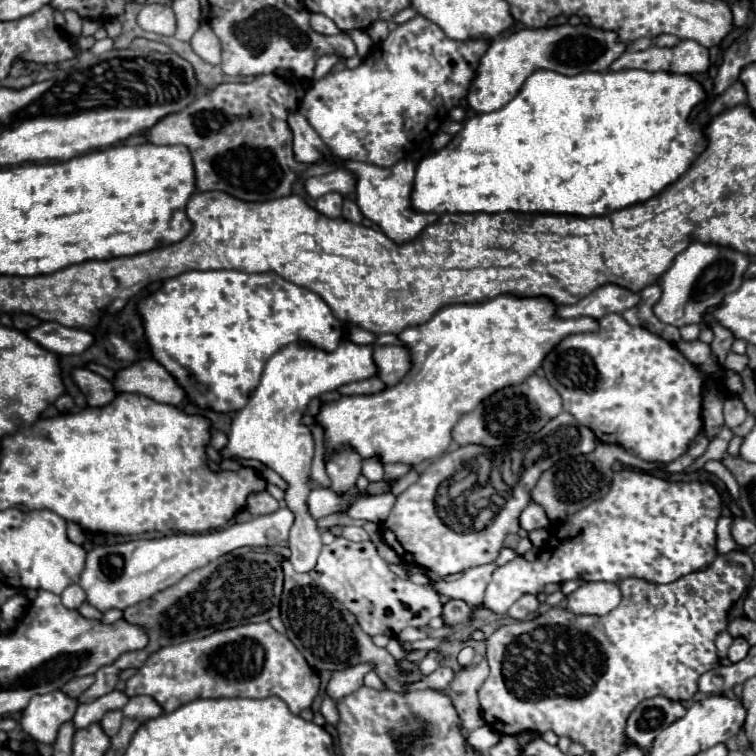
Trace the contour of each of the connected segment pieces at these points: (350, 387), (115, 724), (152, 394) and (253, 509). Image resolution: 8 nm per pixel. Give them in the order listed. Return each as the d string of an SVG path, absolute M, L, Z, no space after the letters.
M367 378L367 380L361 380L361 382L351 382L351 384L345 384L339 388L341 394L349 396L349 394L377 394L377 392L383 392L387 386L377 378Z
M111 710L101 720L101 728L105 730L107 736L115 736L119 732L119 728L121 728L121 720L123 720L123 712L121 710Z
M153 358L139 360L133 366L121 370L113 382L117 392L137 392L155 402L177 406L185 392L177 380Z
M257 492L257 494L251 494L247 498L247 510L253 514L253 516L261 516L261 514L271 514L279 508L277 500L267 492Z

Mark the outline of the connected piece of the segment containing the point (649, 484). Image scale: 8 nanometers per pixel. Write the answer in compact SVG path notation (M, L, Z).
M621 470L613 474L609 492L589 504L587 508L567 518L561 530L555 532L549 546L539 552L533 562L527 562L523 556L513 558L505 566L493 572L493 578L485 590L483 606L503 614L509 606L519 600L523 594L539 594L549 582L561 584L565 580L603 580L603 582L621 582L629 576L643 578L647 582L669 584L679 580L685 574L707 570L717 558L715 550L715 526L721 516L721 496L707 482L667 482L659 476L645 472Z

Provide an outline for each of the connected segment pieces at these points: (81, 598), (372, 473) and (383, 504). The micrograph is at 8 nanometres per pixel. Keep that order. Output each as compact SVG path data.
M79 584L67 586L67 588L63 590L63 594L61 594L61 602L63 602L65 608L71 608L71 610L79 608L79 606L85 602L85 592L83 592L83 588L81 588Z
M377 456L365 458L361 472L363 472L365 478L371 480L371 482L373 482L373 480L381 480L381 478L383 478L383 462L381 462Z
M393 494L367 496L367 498L357 500L357 504L353 504L353 508L349 508L347 516L355 518L355 520L367 520L367 522L383 524L387 520L393 504L395 504L395 496Z

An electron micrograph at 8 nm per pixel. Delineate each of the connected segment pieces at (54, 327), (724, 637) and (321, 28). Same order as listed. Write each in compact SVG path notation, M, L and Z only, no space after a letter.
M41 322L27 332L43 348L57 354L83 354L93 344L93 334L87 330L75 330L57 322Z
M725 630L725 632L721 632L719 636L717 636L717 640L715 640L715 644L717 644L717 652L719 652L719 658L725 658L727 656L727 648L729 648L729 644L733 642L733 636Z
M311 14L311 28L319 34L339 34L341 32L337 24L325 14Z

